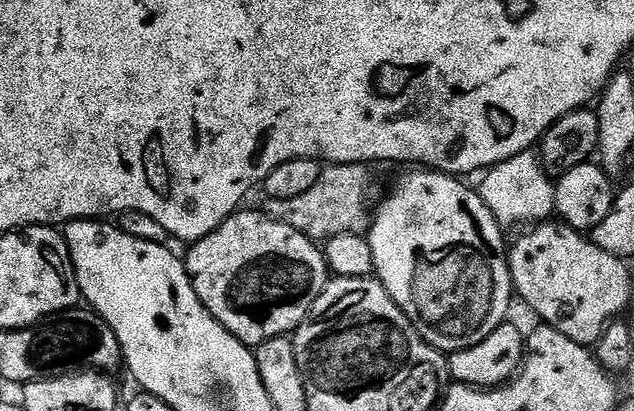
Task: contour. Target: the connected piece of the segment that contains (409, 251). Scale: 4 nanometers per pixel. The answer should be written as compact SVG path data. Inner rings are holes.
M416 168L413 174L404 174L396 182L396 187L384 198L380 207L375 207L370 218L370 225L366 231L366 237L370 244L370 252L374 252L374 274L384 285L386 292L402 308L402 312L414 324L414 328L433 348L443 352L445 355L453 354L466 348L474 348L474 344L482 344L486 336L494 333L498 327L505 325L508 309L514 302L514 287L512 284L512 269L508 266L509 247L504 246L504 234L498 219L486 208L486 204L480 199L479 193L467 186L467 181L451 174L441 174L427 168Z

